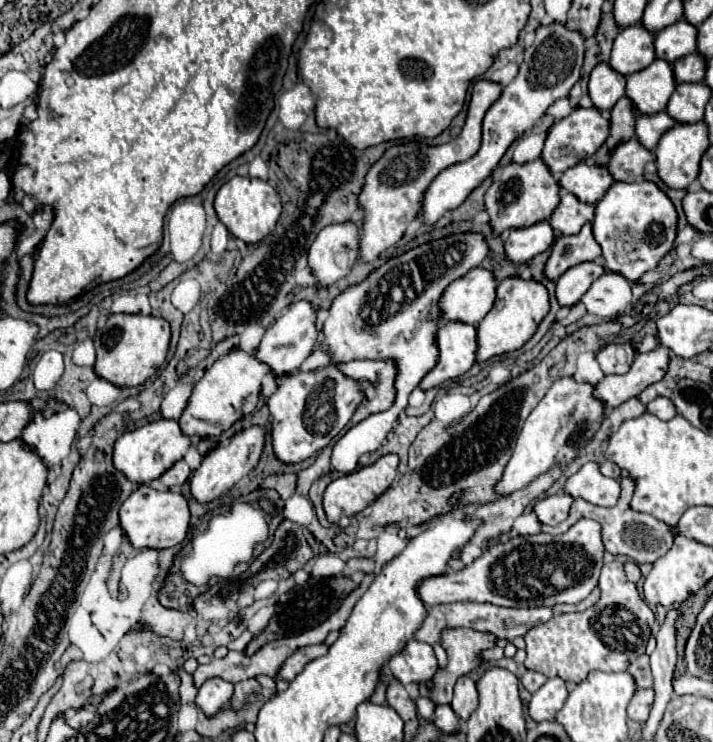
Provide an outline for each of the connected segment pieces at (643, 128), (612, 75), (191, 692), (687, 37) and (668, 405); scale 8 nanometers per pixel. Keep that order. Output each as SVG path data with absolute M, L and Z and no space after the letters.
M657 112L655 116L639 116L637 118L637 126L635 126L635 132L637 132L637 138L639 142L653 150L659 142L659 138L663 136L663 132L667 132L669 128L675 126L675 120L671 120L671 116L667 116L667 112Z
M601 62L593 68L589 78L589 94L593 100L593 106L601 112L611 110L615 102L625 96L625 84L627 76L619 76L619 72L611 72L611 66L607 62Z
M181 674L181 686L179 686L181 702L191 702L197 696L197 686L193 684L191 674Z
M679 20L671 24L671 28L663 28L663 32L657 32L655 36L657 58L675 62L681 56L695 52L697 50L695 36L697 36L697 28L693 24L687 24L687 20Z
M655 398L645 408L647 408L649 414L653 414L653 416L657 416L661 420L669 420L669 418L675 416L675 404L669 398Z

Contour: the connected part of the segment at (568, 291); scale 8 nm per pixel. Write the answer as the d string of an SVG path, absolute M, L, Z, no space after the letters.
M587 262L587 264L577 264L575 268L569 268L557 282L557 300L561 306L571 306L579 302L583 292L605 272L605 268L597 262Z

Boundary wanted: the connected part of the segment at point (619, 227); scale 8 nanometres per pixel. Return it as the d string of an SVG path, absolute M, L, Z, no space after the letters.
M649 180L615 182L595 206L593 236L603 248L605 268L619 270L627 280L637 282L643 272L653 268L673 246L677 234L677 210L669 196Z

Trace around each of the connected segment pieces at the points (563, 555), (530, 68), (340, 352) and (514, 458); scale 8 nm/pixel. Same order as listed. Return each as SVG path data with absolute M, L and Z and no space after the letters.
M581 518L561 536L539 532L493 544L463 570L447 570L443 576L429 576L423 580L423 584L419 584L419 598L427 606L461 600L489 602L505 608L551 608L559 602L577 604L597 586L603 554L601 526L595 520Z
M563 22L541 24L535 32L533 44L525 50L525 60L519 68L515 80L503 88L499 100L487 110L483 120L483 142L479 152L455 166L445 168L427 188L423 198L421 220L425 224L435 224L445 212L463 204L463 200L475 190L499 164L507 148L521 138L545 112L559 100L567 98L573 84L579 80L579 72L585 58L585 36L579 30L569 30Z
M461 232L449 234L439 240L425 242L409 252L387 260L373 270L357 286L345 288L331 304L329 318L323 324L325 344L335 362L349 362L355 358L395 358L397 362L397 398L385 412L371 414L345 432L333 446L331 466L343 474L357 468L357 460L363 454L375 452L387 434L393 430L395 420L409 404L409 394L419 386L419 380L435 368L439 360L439 348L435 344L435 332L439 330L441 312L439 296L447 284L465 276L471 268L479 266L489 254L489 244L483 234Z
M561 378L549 388L545 398L525 420L515 450L505 466L505 472L495 484L495 492L499 496L509 496L515 490L529 486L555 462L569 464L579 452L583 452L583 448L587 446L587 442L591 440L591 436L595 434L603 420L603 406L591 396L591 392L593 392L591 384L575 382L573 378Z

